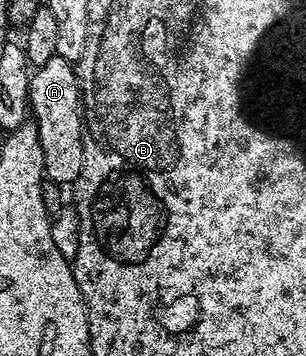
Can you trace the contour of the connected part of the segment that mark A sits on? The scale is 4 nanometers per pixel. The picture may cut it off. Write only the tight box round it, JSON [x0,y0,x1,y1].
[28,56,84,186]

